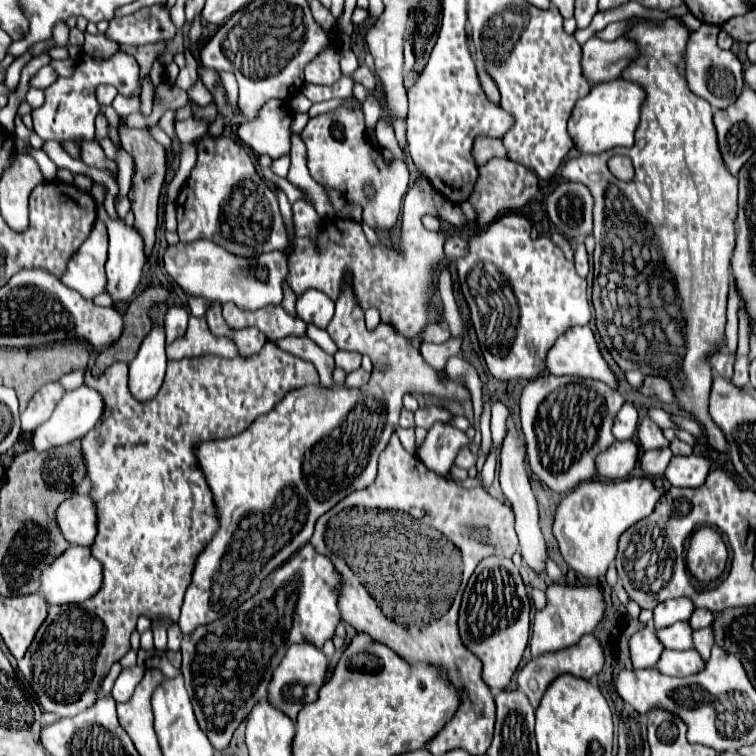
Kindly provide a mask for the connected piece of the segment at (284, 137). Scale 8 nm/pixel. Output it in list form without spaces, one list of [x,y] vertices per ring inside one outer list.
[[[273,98],[267,102],[255,122],[239,126],[239,140],[251,150],[261,150],[271,158],[289,154],[291,138],[291,112],[283,100]]]

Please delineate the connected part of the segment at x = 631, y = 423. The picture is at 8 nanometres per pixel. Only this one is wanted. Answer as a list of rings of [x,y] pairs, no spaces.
[[[625,402],[623,408],[615,416],[615,424],[613,424],[615,438],[617,440],[633,440],[637,424],[639,424],[639,416],[637,416],[635,406],[631,402]]]

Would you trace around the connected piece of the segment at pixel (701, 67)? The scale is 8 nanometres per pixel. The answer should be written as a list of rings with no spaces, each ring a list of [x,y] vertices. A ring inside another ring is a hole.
[[[701,24],[699,30],[689,34],[687,48],[683,52],[685,80],[689,90],[705,98],[713,108],[727,108],[739,98],[745,82],[743,82],[743,68],[739,58],[731,50],[721,50],[717,46],[717,34],[719,34],[719,26],[713,24]]]

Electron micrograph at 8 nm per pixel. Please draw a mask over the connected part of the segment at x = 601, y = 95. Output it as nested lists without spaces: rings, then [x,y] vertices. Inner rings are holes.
[[[621,78],[593,86],[591,92],[575,104],[571,120],[567,122],[567,132],[575,142],[575,150],[583,154],[601,154],[617,146],[631,146],[639,124],[641,100],[643,88]]]

